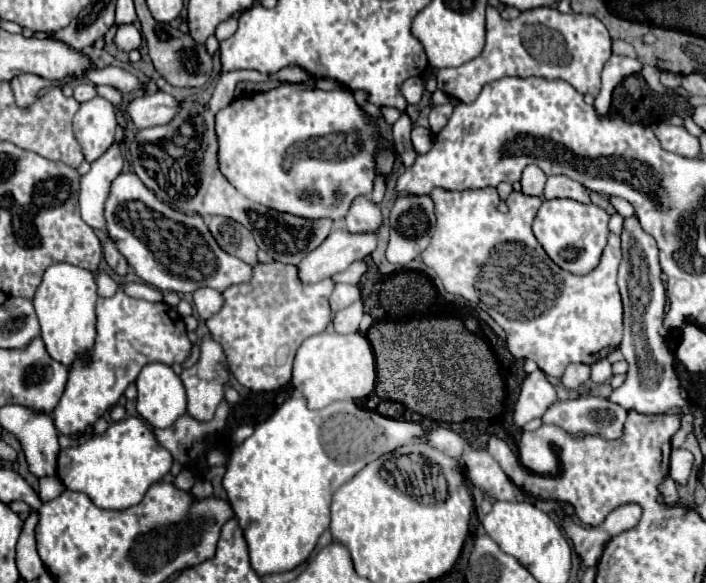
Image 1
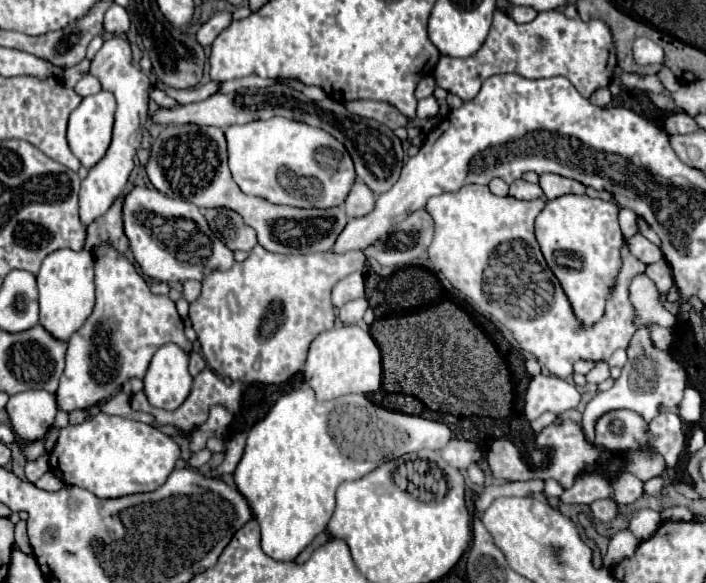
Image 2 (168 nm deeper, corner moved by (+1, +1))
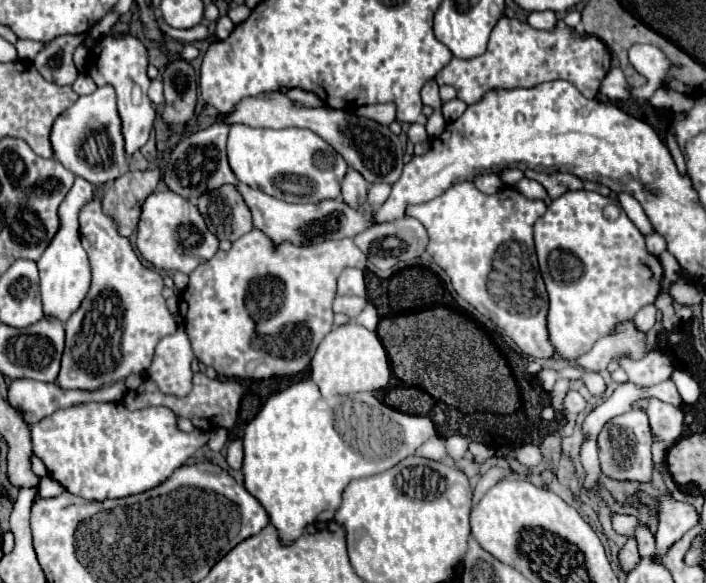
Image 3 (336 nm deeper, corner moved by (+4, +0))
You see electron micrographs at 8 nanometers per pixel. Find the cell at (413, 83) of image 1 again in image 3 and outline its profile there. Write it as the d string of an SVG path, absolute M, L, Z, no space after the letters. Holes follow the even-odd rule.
M430 79L430 81L422 87L422 101L424 101L426 105L432 105L434 109L442 105L442 101L440 101L440 97L438 97L438 85L436 85L434 79Z

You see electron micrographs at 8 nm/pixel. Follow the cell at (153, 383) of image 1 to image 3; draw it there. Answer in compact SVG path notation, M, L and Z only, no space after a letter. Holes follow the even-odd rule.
M178 327L174 335L164 337L156 345L154 361L146 375L164 391L164 395L188 395L192 391L190 363L194 359L190 341L184 327Z

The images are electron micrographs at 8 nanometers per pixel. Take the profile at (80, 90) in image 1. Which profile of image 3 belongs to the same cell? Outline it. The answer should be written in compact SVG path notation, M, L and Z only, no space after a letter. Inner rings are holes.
M78 75L78 79L72 83L72 89L78 93L78 95L90 95L96 91L96 83L92 81L92 77L88 75Z

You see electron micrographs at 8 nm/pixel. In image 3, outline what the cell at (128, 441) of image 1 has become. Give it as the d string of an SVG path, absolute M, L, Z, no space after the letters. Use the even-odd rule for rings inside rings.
M80 403L32 427L34 453L44 461L48 475L66 491L96 501L154 489L206 443L206 431L178 431L176 415L166 407L128 411L122 403Z

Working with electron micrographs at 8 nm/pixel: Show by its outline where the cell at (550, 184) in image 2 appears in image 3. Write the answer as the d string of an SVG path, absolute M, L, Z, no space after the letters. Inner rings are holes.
M526 171L524 173L528 179L534 179L538 181L550 199L556 199L560 195L564 195L566 191L576 191L576 189L582 189L582 181L576 177L576 175L570 175L570 173L552 173L552 175L546 175L546 173L536 173L536 171Z

